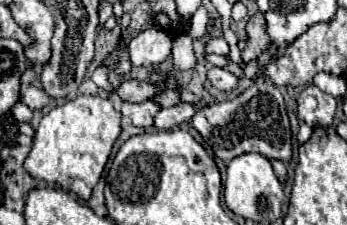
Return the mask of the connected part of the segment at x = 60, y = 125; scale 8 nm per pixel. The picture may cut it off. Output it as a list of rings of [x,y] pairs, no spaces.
[[[76,95],[42,117],[34,135],[32,151],[24,161],[24,169],[30,177],[44,179],[46,183],[68,189],[70,193],[88,201],[118,135],[120,113],[114,109],[112,101],[98,95]]]

